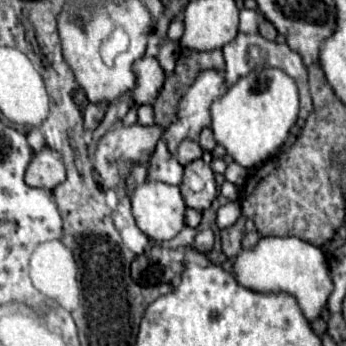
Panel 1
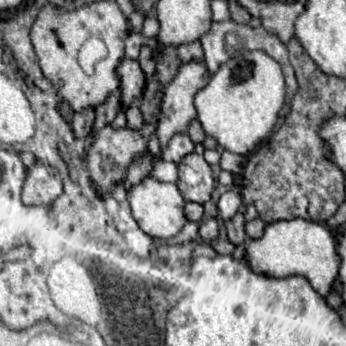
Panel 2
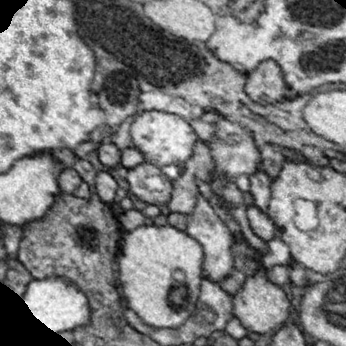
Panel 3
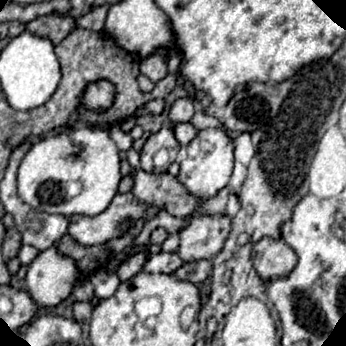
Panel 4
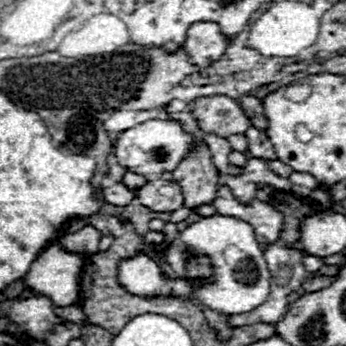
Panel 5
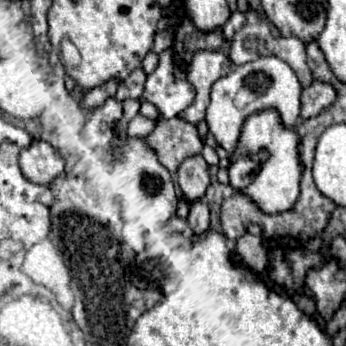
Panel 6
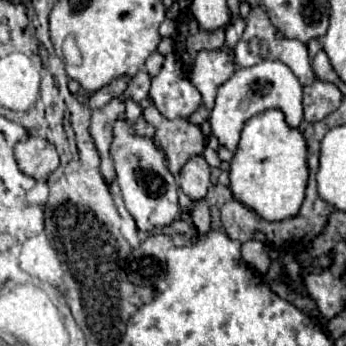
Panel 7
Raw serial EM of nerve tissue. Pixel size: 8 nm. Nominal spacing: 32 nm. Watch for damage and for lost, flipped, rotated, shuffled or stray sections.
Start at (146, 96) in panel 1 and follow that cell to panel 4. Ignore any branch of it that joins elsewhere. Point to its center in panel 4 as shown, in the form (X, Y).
(128, 269)

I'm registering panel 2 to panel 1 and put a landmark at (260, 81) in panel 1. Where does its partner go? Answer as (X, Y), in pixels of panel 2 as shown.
(242, 67)

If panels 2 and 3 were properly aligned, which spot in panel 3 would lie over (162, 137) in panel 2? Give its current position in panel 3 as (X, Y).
(200, 195)

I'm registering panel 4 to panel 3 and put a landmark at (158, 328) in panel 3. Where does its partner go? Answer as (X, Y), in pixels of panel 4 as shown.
(17, 176)

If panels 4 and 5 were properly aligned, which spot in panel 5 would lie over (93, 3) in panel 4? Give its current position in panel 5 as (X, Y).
(60, 323)

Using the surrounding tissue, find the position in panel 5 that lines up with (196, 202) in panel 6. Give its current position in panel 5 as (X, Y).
(137, 194)

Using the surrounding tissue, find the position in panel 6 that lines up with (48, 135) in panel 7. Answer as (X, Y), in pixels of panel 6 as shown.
(52, 138)

